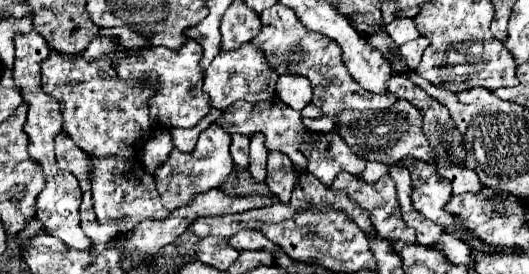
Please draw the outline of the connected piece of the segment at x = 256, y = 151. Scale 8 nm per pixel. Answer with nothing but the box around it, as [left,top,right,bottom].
[248,134,268,182]

